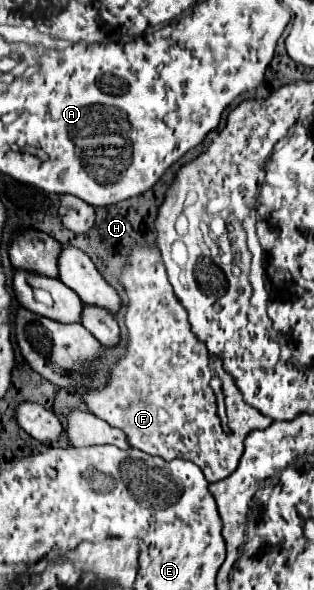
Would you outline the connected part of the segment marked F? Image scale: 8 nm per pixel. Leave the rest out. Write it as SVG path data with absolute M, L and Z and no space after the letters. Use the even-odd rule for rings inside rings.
M134 243L132 251L128 253L128 265L124 269L126 271L122 273L120 283L128 295L128 309L124 315L128 327L127 352L110 367L108 383L96 389L86 389L82 401L96 417L104 419L112 427L122 429L128 437L130 447L138 447L140 451L148 455L158 455L166 461L188 459L202 469L208 483L220 481L238 467L238 459L242 457L244 451L244 437L252 429L266 429L272 421L270 417L264 417L262 413L258 413L258 409L254 409L242 399L242 393L238 391L234 379L230 377L230 373L224 371L222 361L206 353L206 345L190 331L188 311L172 291L158 247ZM214 375L222 379L222 389L226 399L224 423L218 415L216 395L210 387L210 379Z

